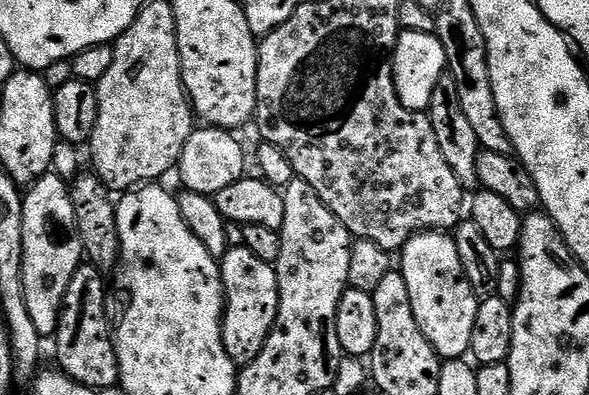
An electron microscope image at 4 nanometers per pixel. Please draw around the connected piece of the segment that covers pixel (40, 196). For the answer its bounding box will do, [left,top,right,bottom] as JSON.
[22,174,86,338]

